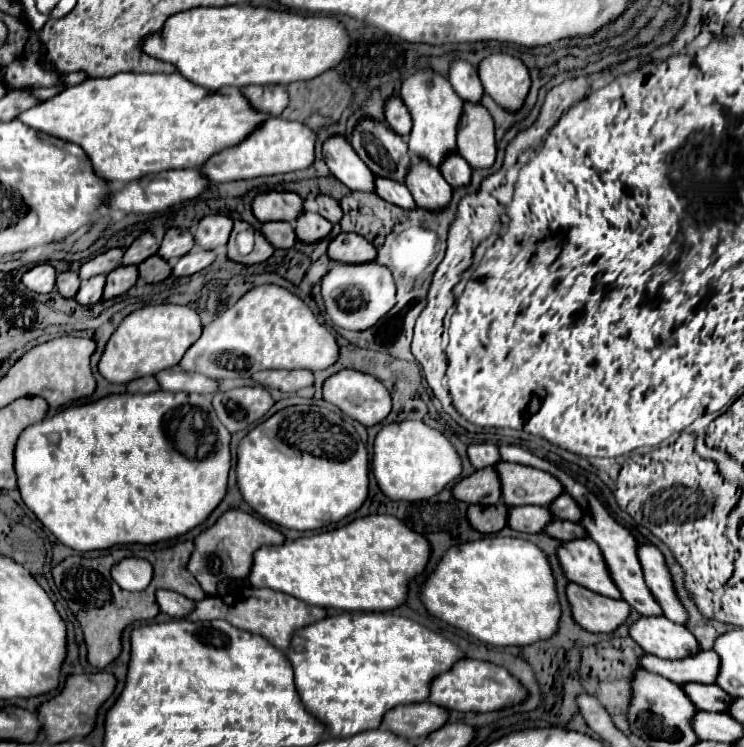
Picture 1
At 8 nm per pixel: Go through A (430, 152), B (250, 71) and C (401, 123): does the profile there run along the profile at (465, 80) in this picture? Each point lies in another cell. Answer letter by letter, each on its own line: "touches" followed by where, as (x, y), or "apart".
A: touches (455, 90)
B: apart
C: apart

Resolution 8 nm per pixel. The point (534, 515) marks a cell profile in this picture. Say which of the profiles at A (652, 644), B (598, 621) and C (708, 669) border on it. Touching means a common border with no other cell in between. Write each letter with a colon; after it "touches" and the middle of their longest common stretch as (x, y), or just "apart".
A: apart
B: apart
C: apart

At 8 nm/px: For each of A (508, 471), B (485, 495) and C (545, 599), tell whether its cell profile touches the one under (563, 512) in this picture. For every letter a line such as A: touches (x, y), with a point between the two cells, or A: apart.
A: touches (555, 498)
B: apart
C: apart

